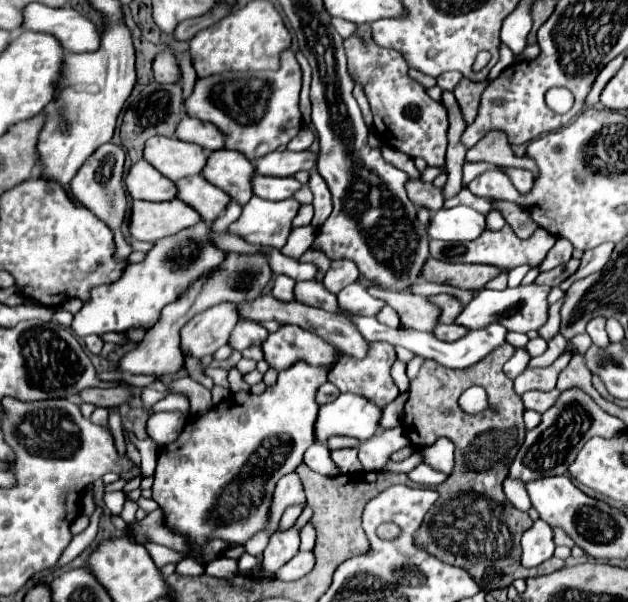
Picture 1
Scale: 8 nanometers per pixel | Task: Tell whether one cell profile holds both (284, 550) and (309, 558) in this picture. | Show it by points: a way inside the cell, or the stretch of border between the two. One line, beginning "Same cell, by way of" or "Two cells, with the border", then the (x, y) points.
Two cells, with the border (275, 574), (283, 565), (285, 565), (293, 557), (295, 557), (295, 555), (297, 555), (300, 550)

